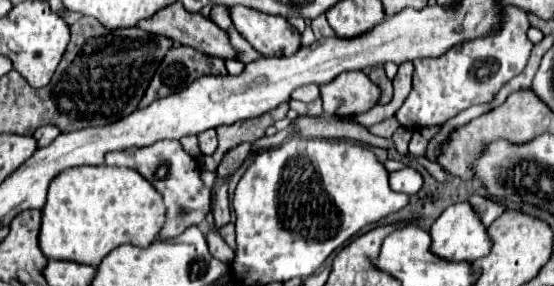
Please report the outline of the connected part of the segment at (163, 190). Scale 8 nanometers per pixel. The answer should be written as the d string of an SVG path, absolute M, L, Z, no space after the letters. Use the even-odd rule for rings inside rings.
M164 140L160 144L144 148L128 148L120 152L110 152L106 156L108 166L126 166L138 170L162 196L168 208L168 220L160 232L160 238L174 238L190 226L198 226L210 212L210 190L200 180L198 162L188 156L178 140Z

